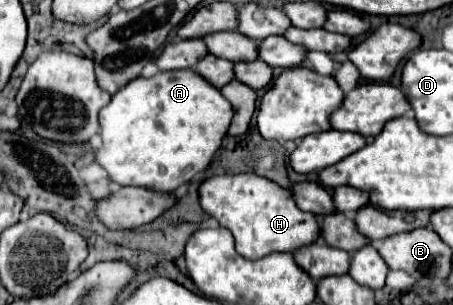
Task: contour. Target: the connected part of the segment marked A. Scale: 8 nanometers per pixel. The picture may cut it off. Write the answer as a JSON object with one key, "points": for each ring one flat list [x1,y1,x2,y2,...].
{"points":[[193,69,159,71,149,79,137,77,99,111,101,147,93,155,117,185,175,191,209,165,231,117,229,101]]}

